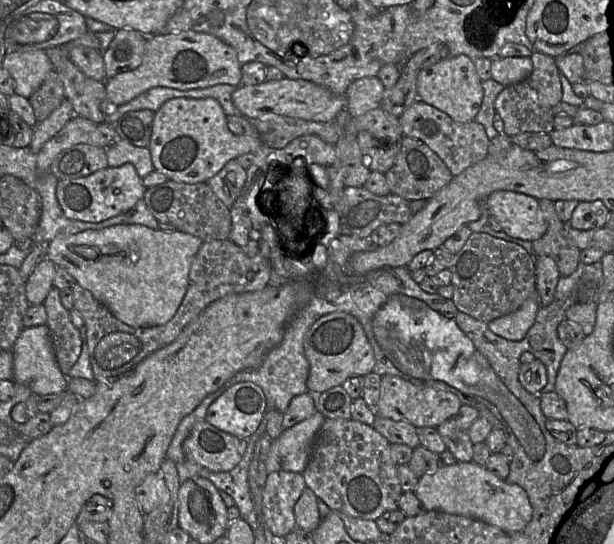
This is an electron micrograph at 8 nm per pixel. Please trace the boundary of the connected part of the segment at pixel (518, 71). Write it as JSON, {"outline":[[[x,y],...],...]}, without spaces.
{"outline":[[[496,57],[491,59],[491,78],[504,86],[525,80],[533,70],[530,57]]]}

